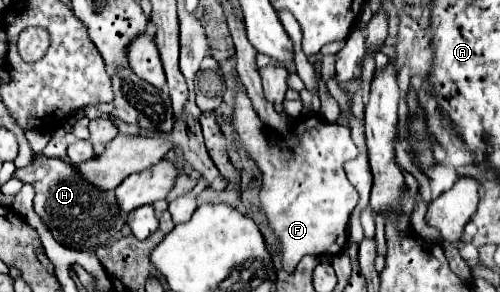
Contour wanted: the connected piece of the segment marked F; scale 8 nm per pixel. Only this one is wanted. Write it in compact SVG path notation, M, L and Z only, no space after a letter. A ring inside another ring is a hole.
M242 81L236 83L236 99L234 99L232 129L234 129L234 133L238 135L238 141L242 143L242 147L244 147L244 151L246 151L248 159L250 159L250 161L256 165L256 169L262 173L260 205L262 205L262 211L264 211L264 215L266 215L266 219L268 219L268 227L270 227L272 233L276 235L276 241L278 241L276 245L278 245L278 249L280 249L280 253L282 253L282 269L292 273L294 267L296 267L296 263L298 263L304 255L336 255L336 253L340 253L340 251L344 249L344 245L348 243L348 237L346 237L346 235L348 235L348 233L346 233L346 231L348 231L348 219L350 219L352 209L354 209L356 203L358 203L358 191L352 187L352 183L348 181L348 177L346 177L346 173L344 173L344 163L356 157L356 145L354 145L352 137L350 137L350 129L348 129L348 127L342 127L342 125L338 125L338 123L328 123L328 121L324 121L324 119L318 117L318 115L308 115L308 117L298 119L298 123L296 123L294 129L292 129L292 135L296 137L296 141L292 141L290 137L278 137L278 135L272 135L270 129L266 127L266 123L264 123L264 121L258 117L258 113L254 111L252 101L248 99L248 93L246 93Z

